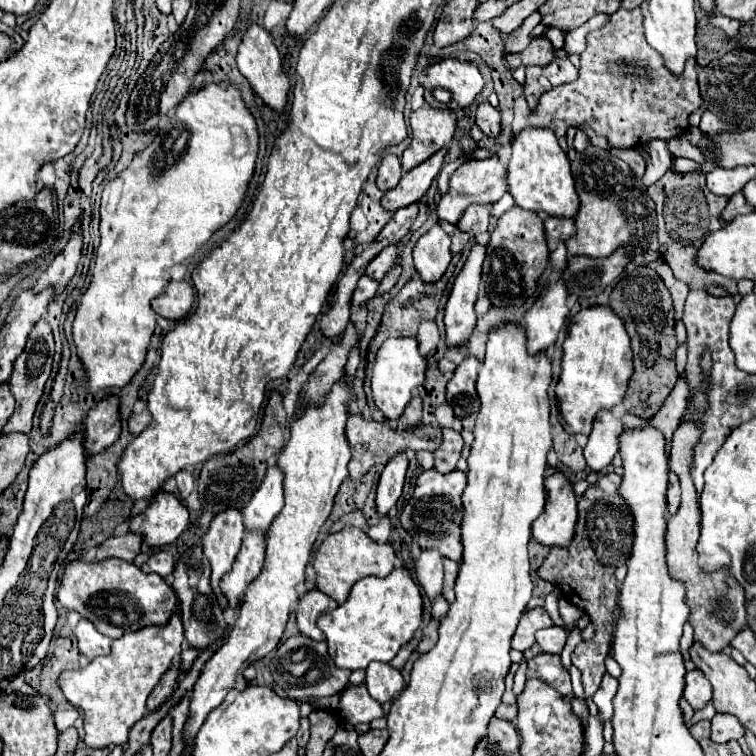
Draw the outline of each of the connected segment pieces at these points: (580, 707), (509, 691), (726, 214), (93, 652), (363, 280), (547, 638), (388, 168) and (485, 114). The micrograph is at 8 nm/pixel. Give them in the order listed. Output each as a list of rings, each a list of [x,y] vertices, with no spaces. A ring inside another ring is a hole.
[[[573,698],[571,700],[571,706],[573,706],[573,712],[581,718],[583,726],[587,726],[587,716],[589,716],[589,708],[585,704],[585,700],[579,700],[579,698]]]
[[[508,673],[505,678],[505,692],[502,696],[502,703],[513,705],[517,703],[517,696],[513,692],[513,678],[514,674]]]
[[[739,192],[739,194],[733,194],[733,196],[731,196],[729,204],[727,204],[725,210],[721,212],[721,218],[723,218],[725,222],[729,222],[729,220],[733,220],[737,214],[747,214],[747,212],[751,212],[751,208],[745,204],[743,194]]]
[[[79,620],[79,624],[75,626],[75,636],[79,642],[79,650],[89,658],[97,658],[97,656],[105,656],[111,648],[111,638],[107,638],[105,634],[97,632],[97,628],[93,628],[93,624],[89,624],[89,620]]]
[[[361,276],[359,282],[357,282],[357,290],[353,290],[351,304],[359,306],[359,304],[367,302],[369,298],[373,298],[375,292],[377,292],[377,286],[379,286],[377,280],[373,280],[373,278],[369,278],[369,276]]]
[[[549,626],[543,630],[535,632],[535,640],[541,646],[543,652],[549,654],[561,654],[565,642],[567,642],[567,632],[561,626]]]
[[[395,154],[383,156],[381,166],[379,166],[379,174],[377,174],[377,186],[383,192],[387,192],[387,190],[391,190],[391,188],[397,186],[397,182],[401,180],[401,176],[403,176],[403,170],[401,170],[399,158]]]
[[[489,102],[481,104],[477,108],[477,126],[483,130],[485,136],[489,138],[495,138],[501,134],[501,116],[499,116],[499,110],[493,108]]]

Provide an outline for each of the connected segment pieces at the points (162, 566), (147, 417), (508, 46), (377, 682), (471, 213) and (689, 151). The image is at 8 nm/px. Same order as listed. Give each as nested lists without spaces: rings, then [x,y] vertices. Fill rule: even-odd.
[[[159,550],[159,552],[153,552],[149,556],[149,560],[145,562],[145,570],[147,572],[155,572],[159,576],[169,576],[173,572],[173,566],[175,566],[175,560],[171,556],[171,552],[167,550]]]
[[[143,410],[141,414],[131,414],[129,420],[127,420],[129,432],[131,432],[133,436],[139,436],[139,434],[149,426],[149,422],[151,422],[151,414],[149,414],[147,410]]]
[[[538,11],[528,16],[518,29],[507,35],[504,44],[504,53],[511,54],[525,50],[530,44],[529,34],[540,22],[541,15]]]
[[[373,662],[367,668],[367,680],[365,680],[367,692],[371,694],[373,700],[379,704],[393,700],[401,690],[403,690],[403,676],[399,670],[391,668],[389,664]]]
[[[471,204],[469,208],[465,208],[461,222],[457,222],[457,226],[463,232],[479,234],[487,232],[489,218],[491,218],[491,204]]]
[[[673,136],[673,138],[669,138],[669,140],[667,140],[667,148],[669,148],[671,156],[691,158],[691,160],[701,162],[701,164],[705,162],[703,156],[701,156],[701,152],[697,150],[697,146],[693,146],[693,144],[687,140],[687,136]]]

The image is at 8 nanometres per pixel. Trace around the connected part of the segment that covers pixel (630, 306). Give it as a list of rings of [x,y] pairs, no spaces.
[[[643,266],[623,276],[617,282],[617,286],[611,292],[609,306],[623,320],[633,346],[635,374],[625,394],[625,408],[629,414],[635,414],[643,420],[651,420],[677,382],[677,374],[675,374],[677,340],[673,330],[675,320],[673,320],[673,304],[669,290],[665,288],[663,280],[657,276],[655,270]]]

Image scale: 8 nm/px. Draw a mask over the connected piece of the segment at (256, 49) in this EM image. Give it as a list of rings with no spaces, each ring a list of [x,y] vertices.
[[[251,24],[247,28],[247,32],[241,38],[239,44],[239,52],[237,52],[237,68],[239,72],[251,82],[253,90],[277,112],[281,112],[285,108],[287,102],[287,90],[289,90],[289,78],[285,76],[283,68],[281,68],[281,58],[279,52],[273,44],[273,38],[257,24]]]

